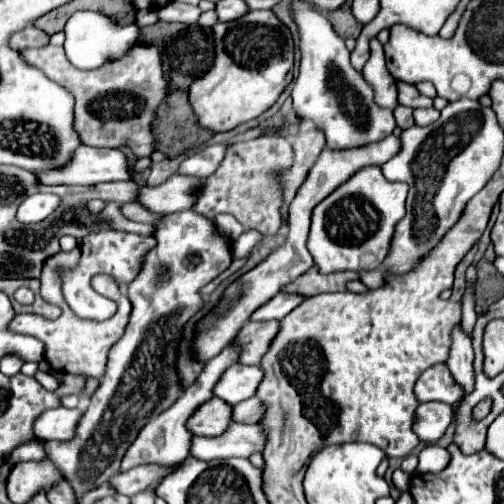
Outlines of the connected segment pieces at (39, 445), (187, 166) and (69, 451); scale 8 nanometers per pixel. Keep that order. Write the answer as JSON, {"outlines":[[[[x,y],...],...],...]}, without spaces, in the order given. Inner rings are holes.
{"outlines":[[[[33,440],[29,444],[23,444],[23,446],[15,448],[7,462],[9,464],[17,464],[17,462],[25,462],[25,460],[43,460],[43,458],[45,458],[43,442],[41,440]]],[[[227,144],[207,146],[207,148],[199,150],[197,154],[189,156],[187,160],[183,160],[179,174],[193,174],[199,178],[207,178],[219,168],[219,162],[223,162],[225,152],[227,152]]],[[[192,209],[165,216],[157,224],[155,238],[157,248],[147,254],[143,270],[127,286],[133,304],[131,320],[123,338],[109,352],[107,372],[79,420],[75,438],[69,442],[45,442],[47,456],[79,496],[117,474],[121,458],[139,430],[179,398],[181,386],[175,372],[175,348],[183,324],[203,306],[199,288],[231,264],[227,240],[215,230],[211,220]]]]}

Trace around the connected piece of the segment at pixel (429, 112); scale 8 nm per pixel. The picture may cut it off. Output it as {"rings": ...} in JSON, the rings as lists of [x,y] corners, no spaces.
{"rings":[[[429,106],[429,108],[415,108],[413,116],[415,116],[415,124],[427,126],[427,124],[431,124],[431,122],[435,122],[439,118],[439,110],[435,110],[433,106]]]}

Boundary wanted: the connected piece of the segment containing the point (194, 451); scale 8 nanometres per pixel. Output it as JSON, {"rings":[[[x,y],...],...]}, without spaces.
{"rings":[[[235,422],[225,434],[217,438],[195,436],[191,444],[191,456],[199,460],[223,460],[231,456],[249,458],[265,448],[265,430],[261,424]]]}

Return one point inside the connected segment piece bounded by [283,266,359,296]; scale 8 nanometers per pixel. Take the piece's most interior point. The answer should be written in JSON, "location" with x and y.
{"location":[311,283]}

